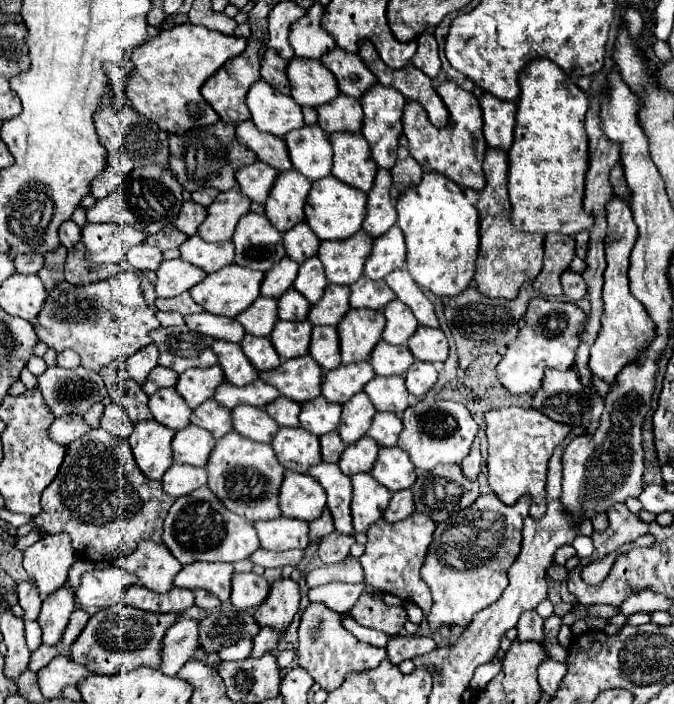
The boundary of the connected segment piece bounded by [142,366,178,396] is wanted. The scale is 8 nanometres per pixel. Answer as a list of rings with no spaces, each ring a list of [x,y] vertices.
[[[156,366],[156,370],[152,370],[152,374],[149,374],[148,378],[146,384],[142,387],[148,396],[158,392],[160,388],[176,386],[176,382],[178,382],[178,374],[172,374],[172,370],[168,370],[164,366]]]

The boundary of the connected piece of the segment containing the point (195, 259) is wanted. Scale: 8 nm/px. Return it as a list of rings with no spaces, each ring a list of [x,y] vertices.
[[[194,234],[180,246],[180,252],[182,252],[182,260],[202,268],[206,274],[212,274],[234,262],[232,240],[224,244],[222,242],[210,244],[210,242],[204,242],[198,234]]]

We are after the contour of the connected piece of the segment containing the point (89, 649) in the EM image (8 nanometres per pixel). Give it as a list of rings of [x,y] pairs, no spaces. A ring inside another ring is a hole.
[[[116,604],[112,608],[104,608],[94,614],[78,640],[72,644],[68,656],[86,666],[92,674],[118,674],[128,672],[138,666],[158,668],[160,666],[160,640],[164,638],[164,630],[176,622],[176,614],[144,614],[140,610],[132,610],[130,606]]]

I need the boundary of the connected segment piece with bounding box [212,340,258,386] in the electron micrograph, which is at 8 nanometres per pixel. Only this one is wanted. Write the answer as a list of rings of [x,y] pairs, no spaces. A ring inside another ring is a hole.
[[[216,340],[212,350],[218,356],[218,364],[224,370],[226,382],[230,382],[234,386],[246,386],[258,378],[256,370],[252,370],[252,364],[248,362],[248,358],[244,358],[240,344]]]

